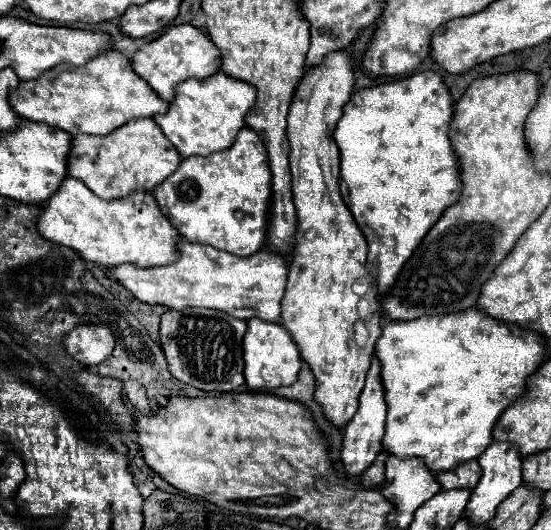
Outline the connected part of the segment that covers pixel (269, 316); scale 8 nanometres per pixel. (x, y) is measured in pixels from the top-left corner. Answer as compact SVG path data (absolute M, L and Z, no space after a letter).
M187 240L177 244L177 252L179 258L167 266L139 268L135 264L123 264L109 268L105 276L119 282L145 304L161 304L171 310L183 310L187 306L213 308L241 320L261 318L277 322L281 318L281 298L287 284L287 260L283 260L283 256L263 248L251 256L239 258L213 246Z

